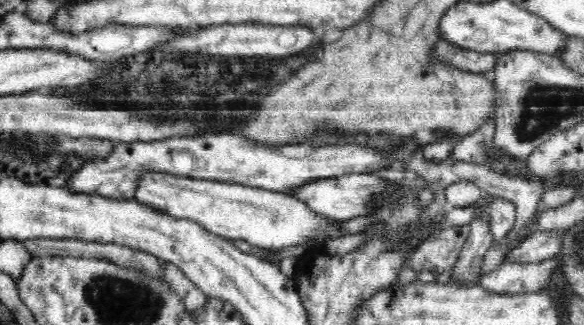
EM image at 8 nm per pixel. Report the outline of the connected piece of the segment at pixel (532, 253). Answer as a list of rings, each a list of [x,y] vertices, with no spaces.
[[[538,231],[509,251],[504,262],[533,263],[558,257],[562,249],[562,231]]]

